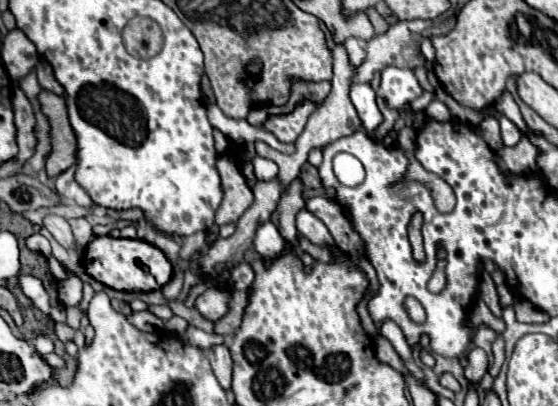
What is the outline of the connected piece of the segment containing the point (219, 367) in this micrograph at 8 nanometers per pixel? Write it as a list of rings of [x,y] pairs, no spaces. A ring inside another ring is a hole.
[[[211,346],[209,350],[205,350],[205,356],[211,362],[211,368],[215,372],[215,378],[219,380],[223,390],[231,388],[231,368],[233,368],[233,360],[229,354],[227,346]]]

